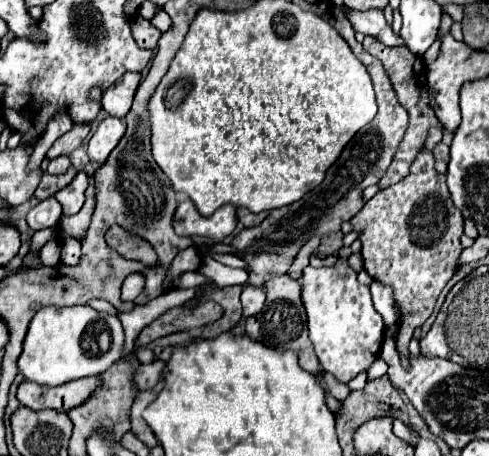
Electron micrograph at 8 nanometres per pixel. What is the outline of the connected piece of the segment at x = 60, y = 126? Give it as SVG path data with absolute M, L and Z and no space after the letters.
M55 116L55 120L49 120L47 130L45 130L45 136L39 140L37 148L33 150L33 156L31 156L31 160L29 160L29 168L39 168L41 160L45 158L45 152L51 148L51 144L53 144L61 134L65 134L71 126L73 126L73 122L69 120L69 116Z

